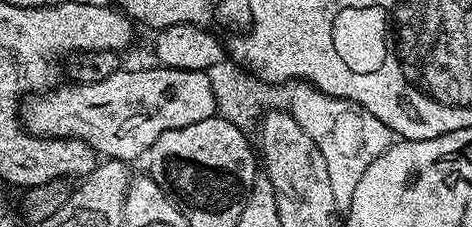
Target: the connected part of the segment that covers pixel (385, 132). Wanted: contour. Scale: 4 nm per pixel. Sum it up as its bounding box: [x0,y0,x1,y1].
[287,79,395,210]

